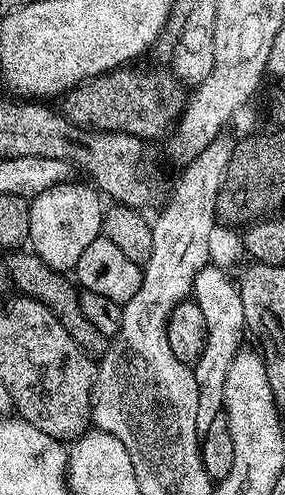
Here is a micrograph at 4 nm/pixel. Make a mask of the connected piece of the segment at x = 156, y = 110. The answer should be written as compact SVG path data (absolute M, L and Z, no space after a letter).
M134 67L112 69L71 89L68 94L68 119L71 123L79 125L81 129L131 133L139 139L158 137L162 132L165 134L181 114L184 104L183 86L173 72L141 73L138 69L130 68Z

